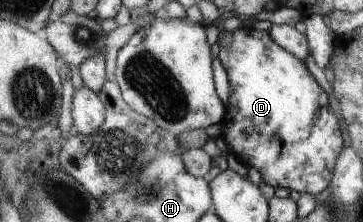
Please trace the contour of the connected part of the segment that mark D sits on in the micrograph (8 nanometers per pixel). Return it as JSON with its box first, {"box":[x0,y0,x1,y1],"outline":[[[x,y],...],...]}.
{"box":[217,26,343,196],"outline":[[[252,26],[233,32],[220,28],[217,39],[217,57],[226,71],[230,89],[219,135],[228,143],[224,151],[234,153],[247,168],[256,168],[261,179],[272,188],[285,188],[288,191],[295,190],[300,195],[315,196],[330,184],[333,168],[343,150],[338,120],[328,110],[324,90],[306,70],[302,59],[283,49],[268,31],[259,31]]]}

